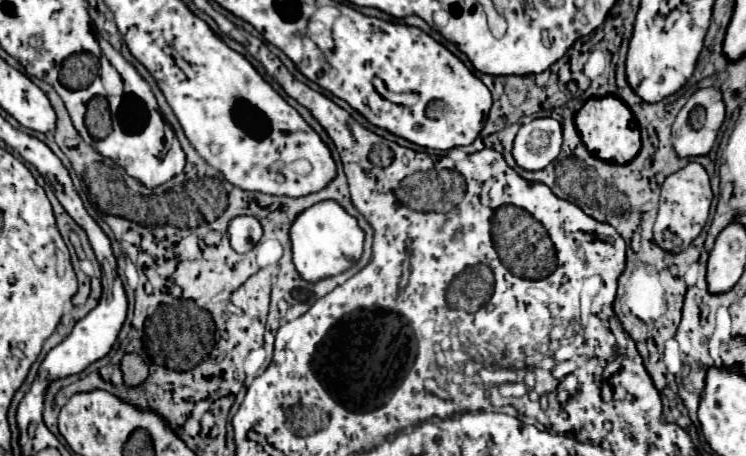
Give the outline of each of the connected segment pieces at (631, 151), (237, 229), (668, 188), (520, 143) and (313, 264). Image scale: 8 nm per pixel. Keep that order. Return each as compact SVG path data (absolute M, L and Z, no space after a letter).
M614 96L592 98L576 114L576 130L588 152L604 162L628 164L640 150L640 130L632 112Z
M236 216L228 224L230 246L236 252L248 252L262 236L262 226L254 216Z
M688 162L682 170L670 174L662 184L660 210L653 227L654 242L666 252L686 250L692 244L692 240L700 234L700 230L706 226L710 202L712 202L710 178L700 164Z
M536 118L524 122L514 138L512 156L516 164L524 170L538 172L544 170L556 156L562 146L562 128L558 120Z
M322 200L314 206L300 212L290 226L290 244L292 244L292 262L302 280L316 284L324 278L338 276L354 266L360 260L364 250L364 230L358 226L356 218L350 216L338 202Z

